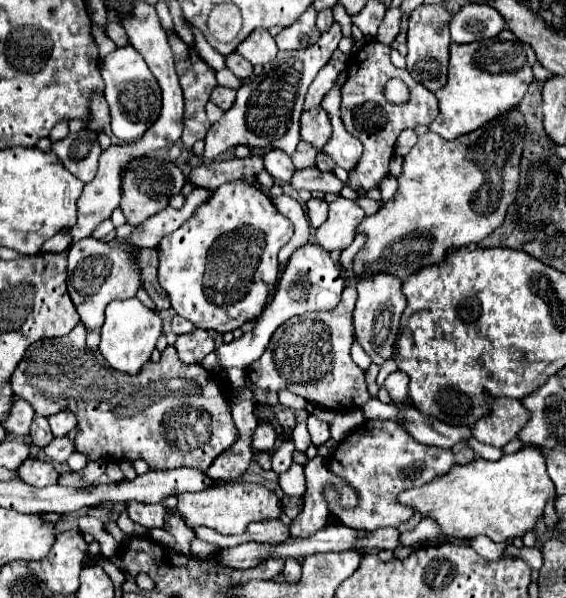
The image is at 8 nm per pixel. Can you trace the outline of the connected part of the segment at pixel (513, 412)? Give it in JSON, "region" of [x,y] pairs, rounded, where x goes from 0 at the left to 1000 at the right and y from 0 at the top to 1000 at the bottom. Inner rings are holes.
{"region":[[[857,657],[857,671],[864,671],[864,694],[850,697],[850,704],[832,714],[832,724],[857,744],[889,747],[913,731],[920,714],[935,704],[935,691],[917,667],[864,664]]]}

